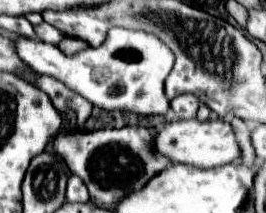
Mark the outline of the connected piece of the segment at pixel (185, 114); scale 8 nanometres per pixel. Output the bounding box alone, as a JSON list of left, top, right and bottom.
[170,93,198,119]

